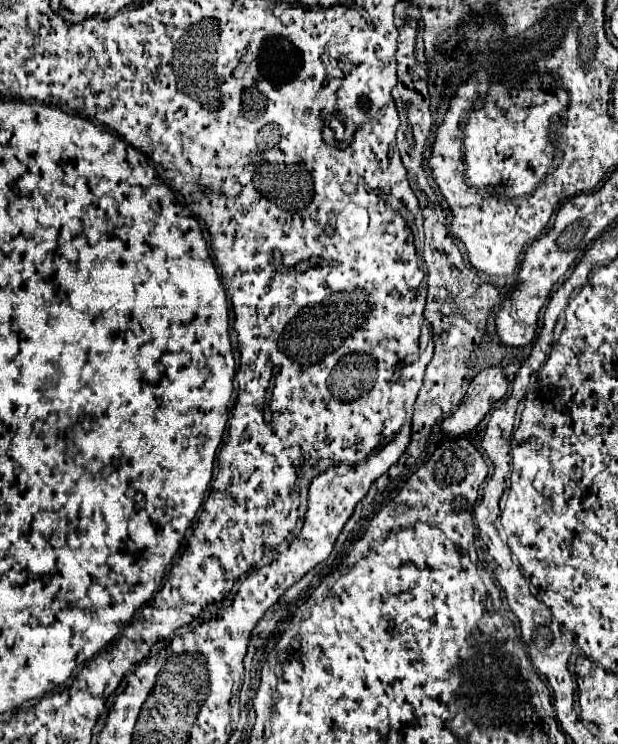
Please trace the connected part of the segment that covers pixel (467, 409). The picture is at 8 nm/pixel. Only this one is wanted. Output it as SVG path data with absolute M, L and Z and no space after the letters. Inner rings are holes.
M498 365L486 367L472 379L462 405L442 421L442 431L450 437L458 437L472 431L492 409L492 405L506 395L506 391L508 377L504 369Z

